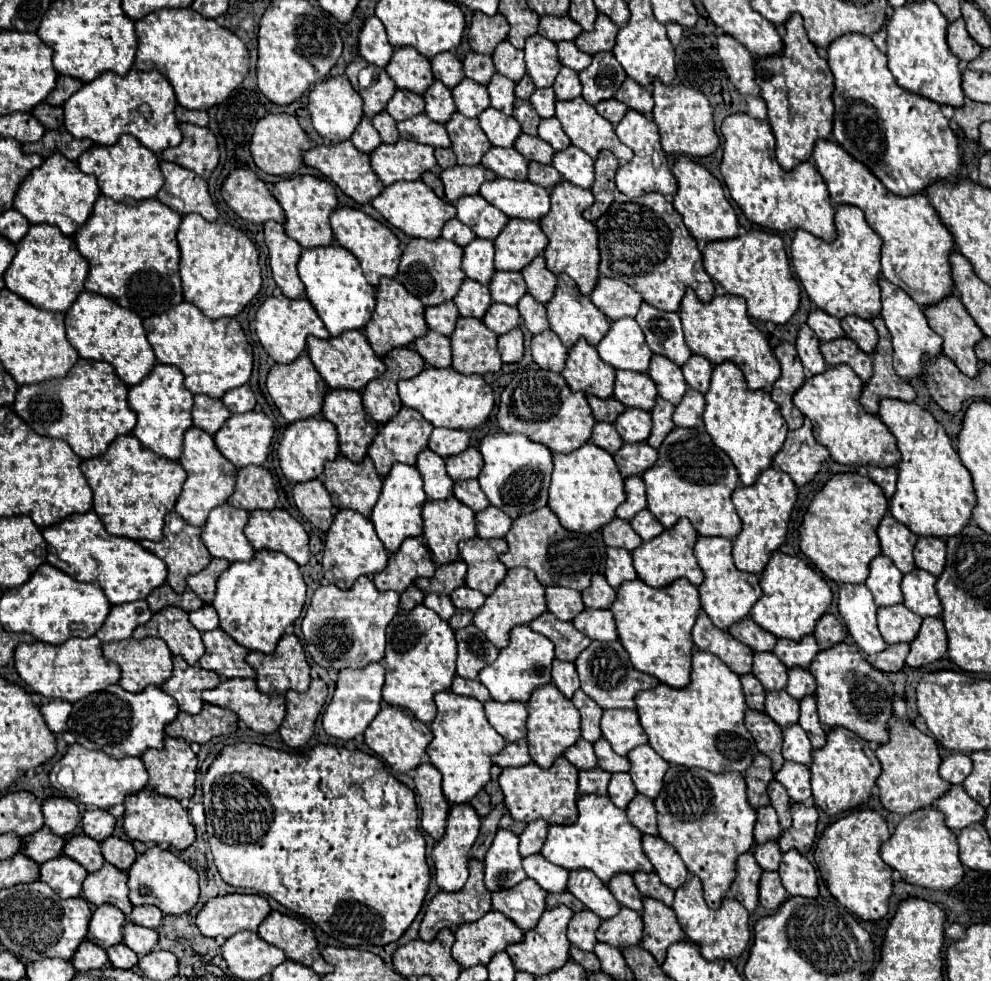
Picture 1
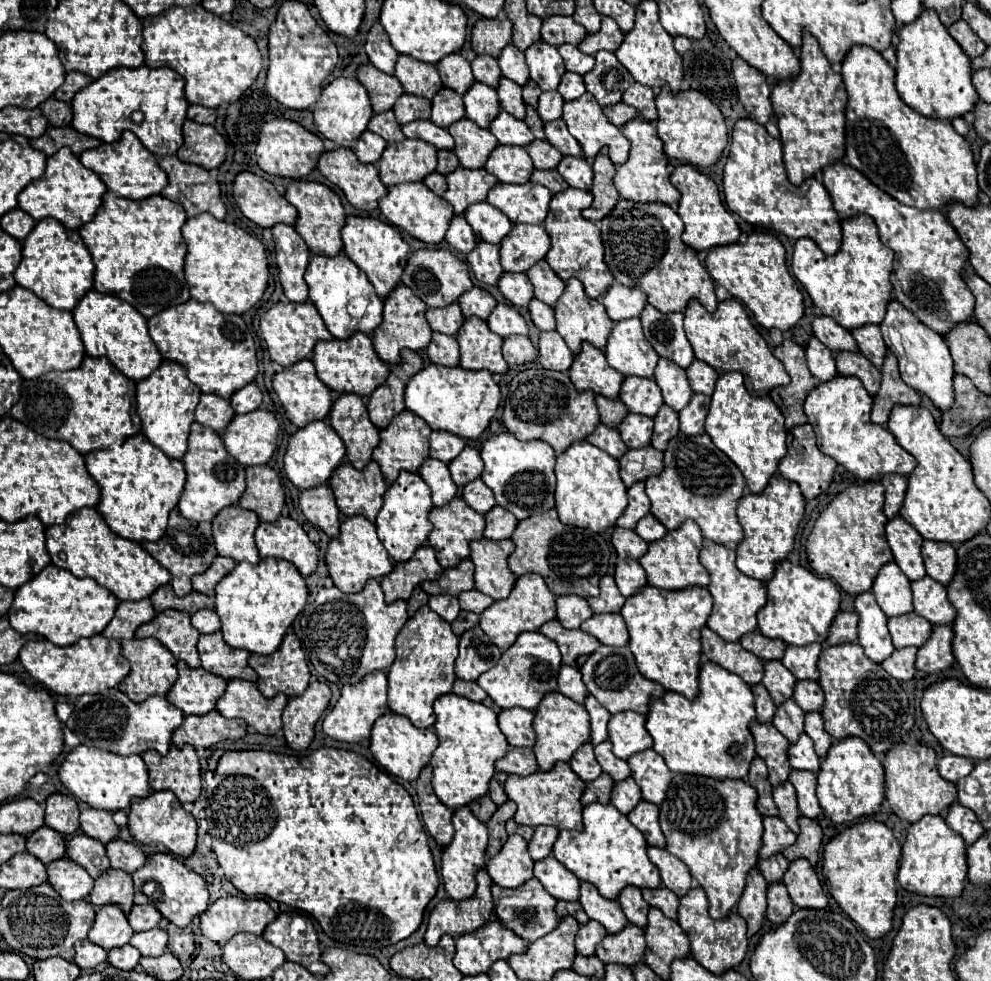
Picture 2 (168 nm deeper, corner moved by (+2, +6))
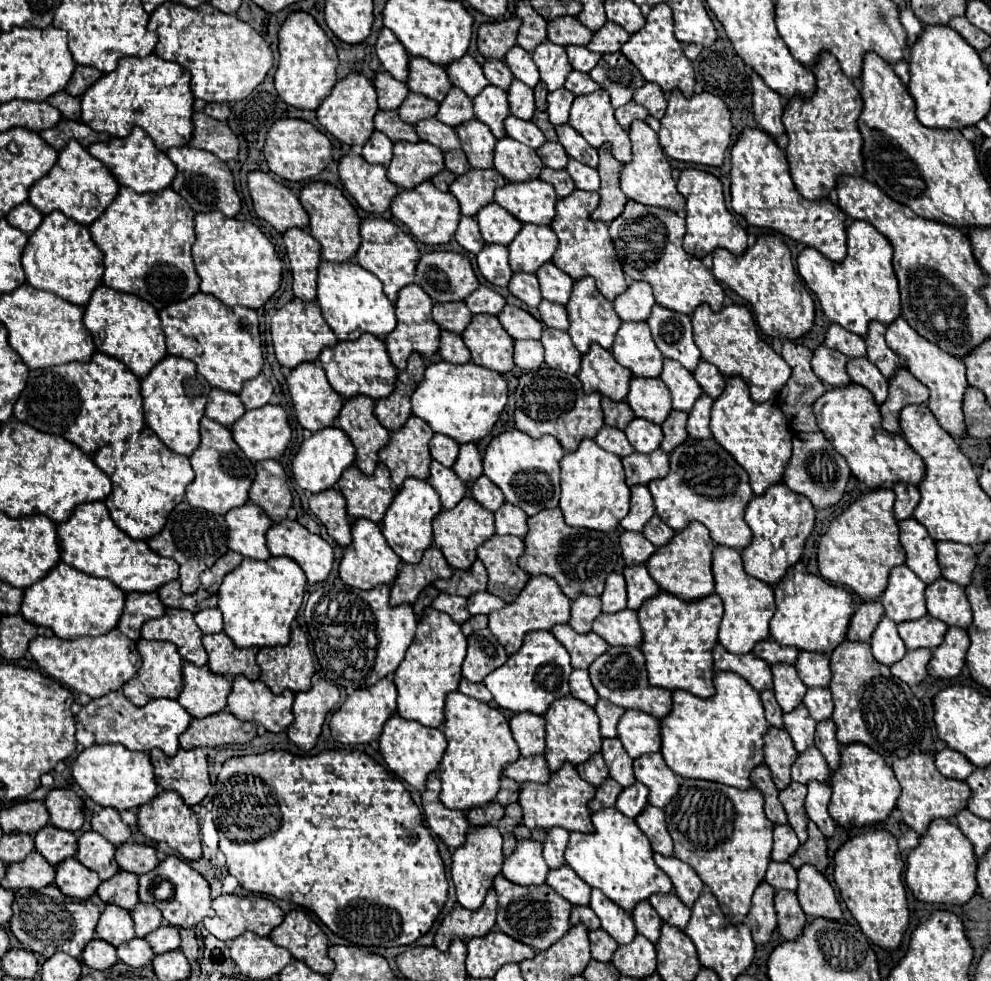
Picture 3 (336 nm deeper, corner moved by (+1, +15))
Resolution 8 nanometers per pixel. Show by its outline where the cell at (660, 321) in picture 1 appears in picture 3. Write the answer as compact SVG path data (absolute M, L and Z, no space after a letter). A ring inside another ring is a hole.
M654 305L648 319L652 337L666 359L682 363L688 371L694 371L700 361L700 351L692 343L692 323L688 315L670 311L662 305Z

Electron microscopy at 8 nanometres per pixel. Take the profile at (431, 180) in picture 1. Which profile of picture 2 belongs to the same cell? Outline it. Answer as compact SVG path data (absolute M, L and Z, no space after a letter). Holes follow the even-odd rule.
M435 172L435 174L427 176L423 182L425 182L425 186L427 186L429 190L433 190L437 196L443 196L443 194L445 194L445 190L447 190L445 176L443 176L443 174L439 174L439 172Z

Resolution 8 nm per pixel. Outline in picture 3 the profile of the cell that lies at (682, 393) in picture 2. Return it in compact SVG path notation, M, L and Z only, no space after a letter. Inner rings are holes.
M666 359L660 379L670 389L672 405L676 411L688 413L694 407L694 401L702 395L702 389L696 383L694 375L688 369L682 369L682 365L678 365L678 361Z

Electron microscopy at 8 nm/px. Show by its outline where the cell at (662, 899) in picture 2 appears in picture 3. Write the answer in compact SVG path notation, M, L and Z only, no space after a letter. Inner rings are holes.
M674 893L654 895L654 897L650 897L650 905L656 909L656 913L660 915L660 919L664 923L674 925L680 931L684 931L688 919L690 919L690 909L686 905L682 905L682 901L678 901L678 897Z

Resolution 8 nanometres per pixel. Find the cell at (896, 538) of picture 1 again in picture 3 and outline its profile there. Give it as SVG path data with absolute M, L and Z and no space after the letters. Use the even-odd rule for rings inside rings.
M916 519L900 521L900 543L906 551L906 565L926 583L934 583L942 577L936 561L936 543L926 533L926 527Z

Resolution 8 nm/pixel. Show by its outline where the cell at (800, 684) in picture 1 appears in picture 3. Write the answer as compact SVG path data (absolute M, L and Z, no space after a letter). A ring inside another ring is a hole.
M808 689L806 693L806 699L804 699L804 705L806 709L810 711L810 715L816 719L816 721L826 721L832 717L832 711L834 711L834 703L832 703L832 695L828 689Z

